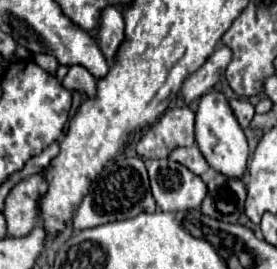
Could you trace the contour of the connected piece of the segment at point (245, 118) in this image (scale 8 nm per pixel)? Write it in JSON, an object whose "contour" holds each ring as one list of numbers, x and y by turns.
{"contour":[[232,98,232,100,228,100,228,104,230,104,238,124,242,128,248,128,248,124,250,124,250,120,254,116,254,106,248,100,242,100,242,98]]}

